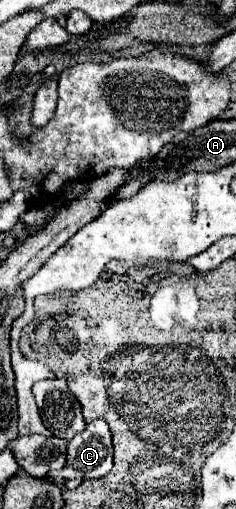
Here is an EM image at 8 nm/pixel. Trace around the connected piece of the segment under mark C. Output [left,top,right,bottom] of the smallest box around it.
[47,420,113,480]

